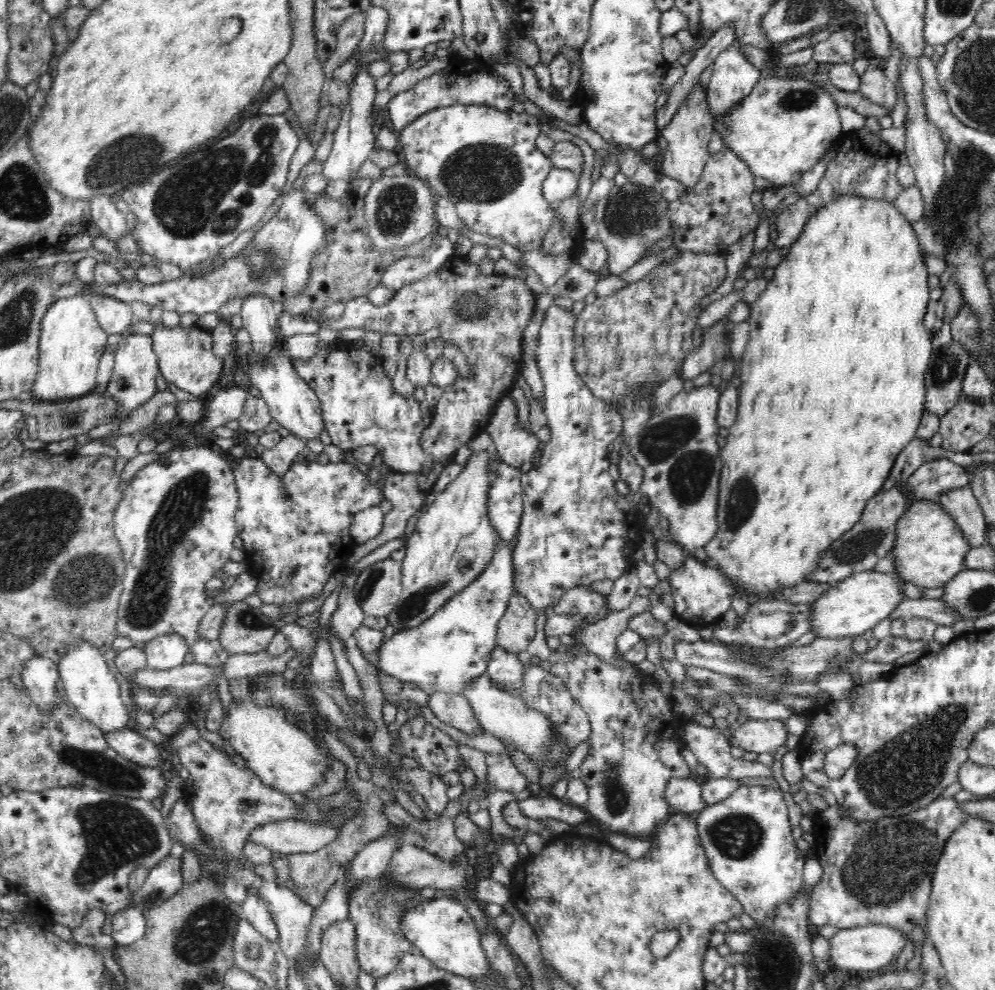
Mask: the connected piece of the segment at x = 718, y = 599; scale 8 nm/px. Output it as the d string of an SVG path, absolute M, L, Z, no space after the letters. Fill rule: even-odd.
M692 555L686 556L683 565L671 572L669 584L674 598L673 610L677 618L698 630L710 624L717 625L723 614L730 610L730 604L737 593L728 577L717 567L706 565Z

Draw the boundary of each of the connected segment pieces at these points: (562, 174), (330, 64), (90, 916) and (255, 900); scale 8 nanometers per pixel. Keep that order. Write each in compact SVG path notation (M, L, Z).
M552 168L542 184L544 199L551 206L558 206L560 202L572 198L577 193L579 186L579 176L572 171Z
M360 11L349 16L337 30L337 47L331 57L323 62L325 81L329 82L332 74L342 66L357 50L365 29L365 13Z
M90 910L86 913L80 926L71 928L71 938L80 945L87 947L109 948L111 951L117 946L111 934L102 933L105 914L101 910Z
M248 889L247 898L242 902L244 918L269 941L278 941L278 927L272 918L269 907L258 895L256 889Z

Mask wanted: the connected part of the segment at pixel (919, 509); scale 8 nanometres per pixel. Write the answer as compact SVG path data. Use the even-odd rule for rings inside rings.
M914 500L896 524L896 542L891 552L894 571L904 582L922 588L942 587L963 571L966 552L970 549L968 539L939 502Z

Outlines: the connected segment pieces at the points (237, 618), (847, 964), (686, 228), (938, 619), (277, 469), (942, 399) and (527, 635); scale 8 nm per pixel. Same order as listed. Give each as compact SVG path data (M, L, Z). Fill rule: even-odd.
M238 601L228 608L219 642L231 656L263 652L278 632L276 625L277 622L263 614L261 608Z
M869 924L854 928L839 929L830 937L829 963L840 969L855 973L860 970L887 970L893 964L894 957L910 940L896 927L884 924Z
M724 148L711 156L700 179L692 192L682 193L680 198L671 202L669 218L677 226L674 245L683 252L724 255L734 242L758 227L759 212L750 200L755 177L744 160Z
M904 598L894 612L890 613L890 619L904 620L908 618L924 618L932 620L936 625L952 627L961 620L960 613L951 608L942 599L910 599Z
M291 434L282 437L274 449L264 449L259 458L278 477L282 478L290 465L299 459L299 454L303 448L306 448L306 439Z
M952 342L933 351L925 372L924 414L945 416L962 394L963 380L971 364L962 343Z
M513 591L508 608L498 622L497 646L511 654L526 651L536 634L537 616L528 599Z

